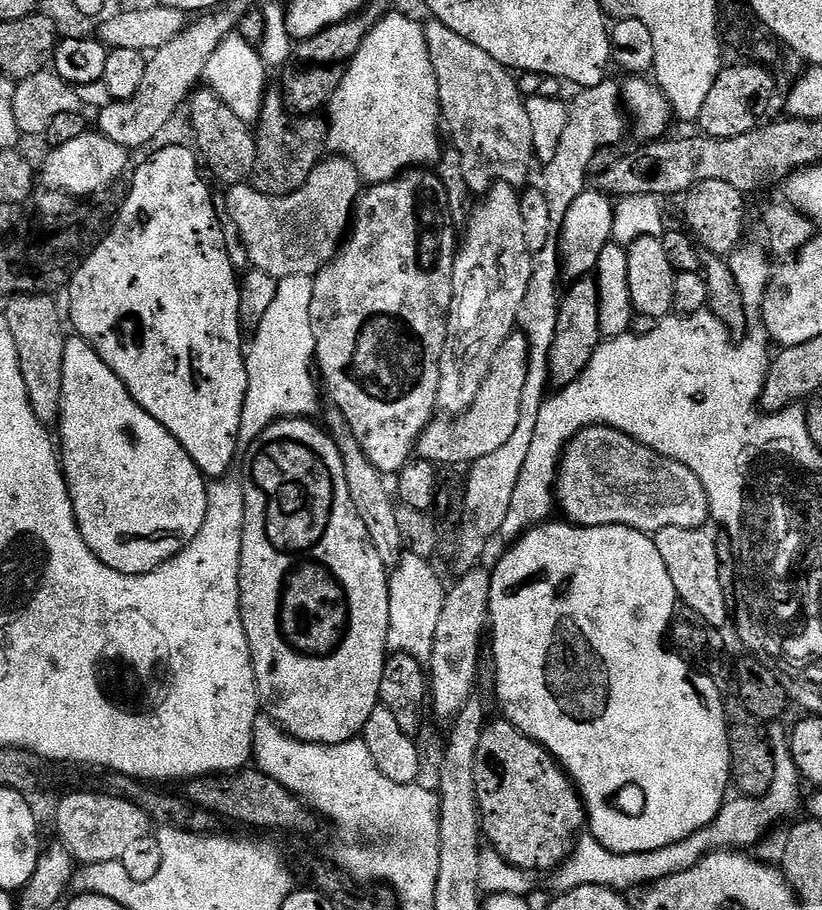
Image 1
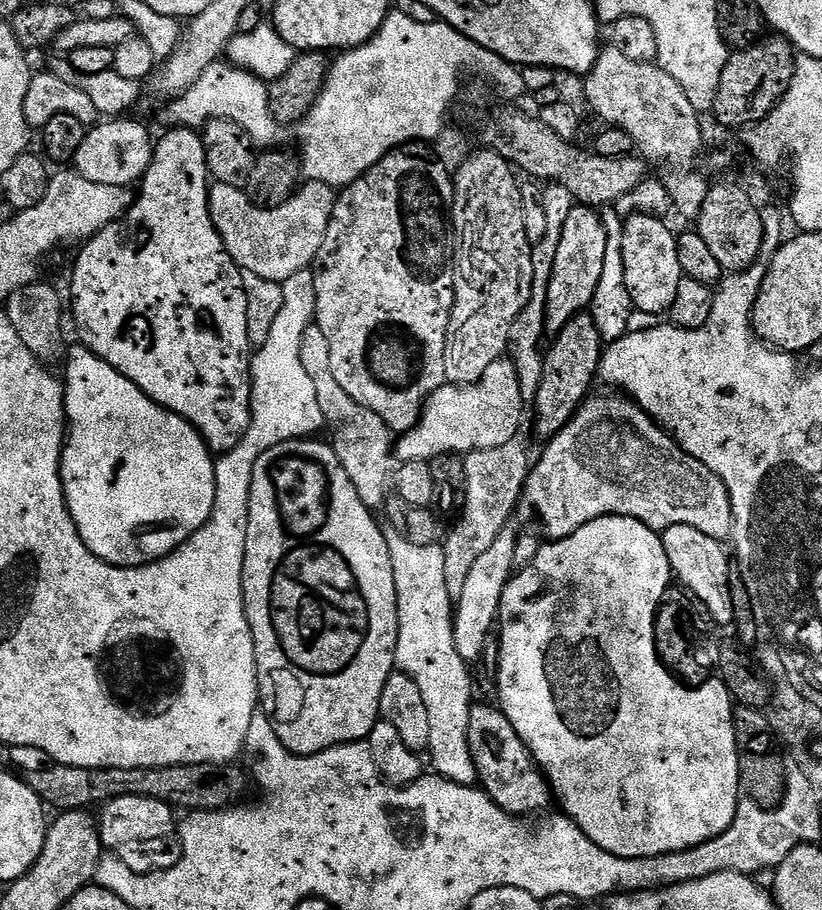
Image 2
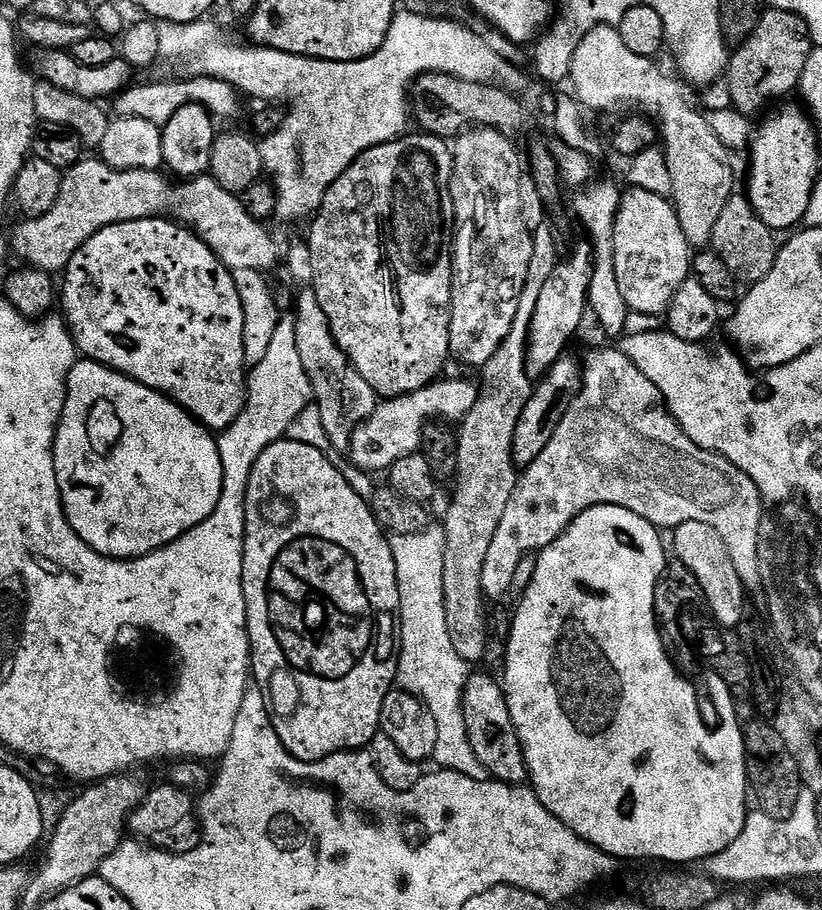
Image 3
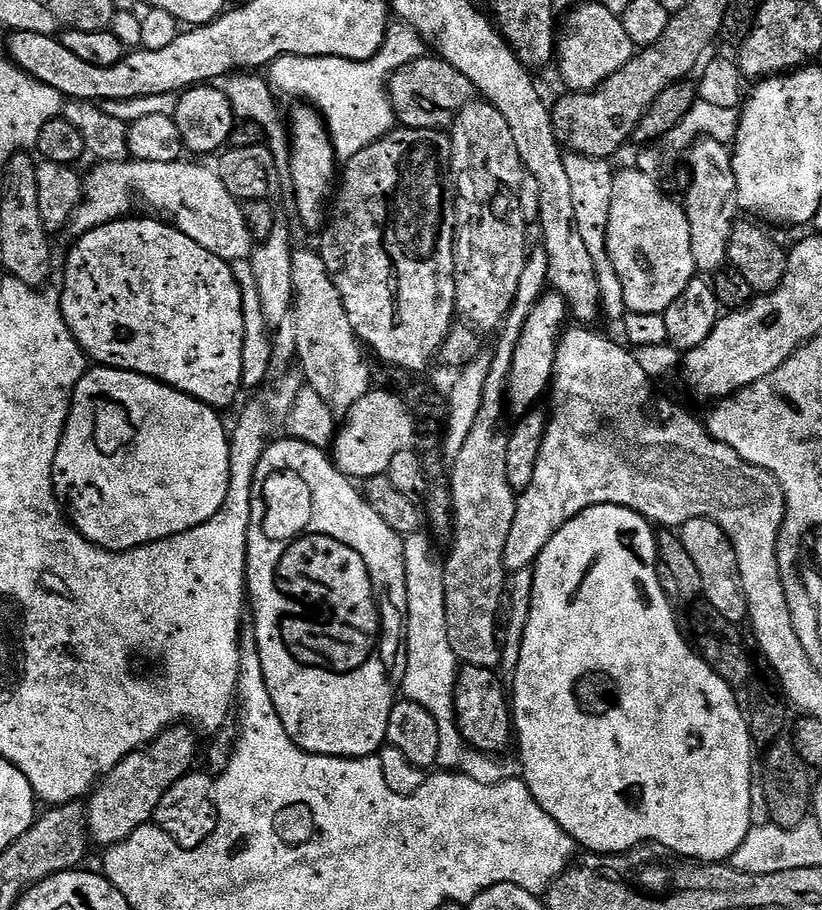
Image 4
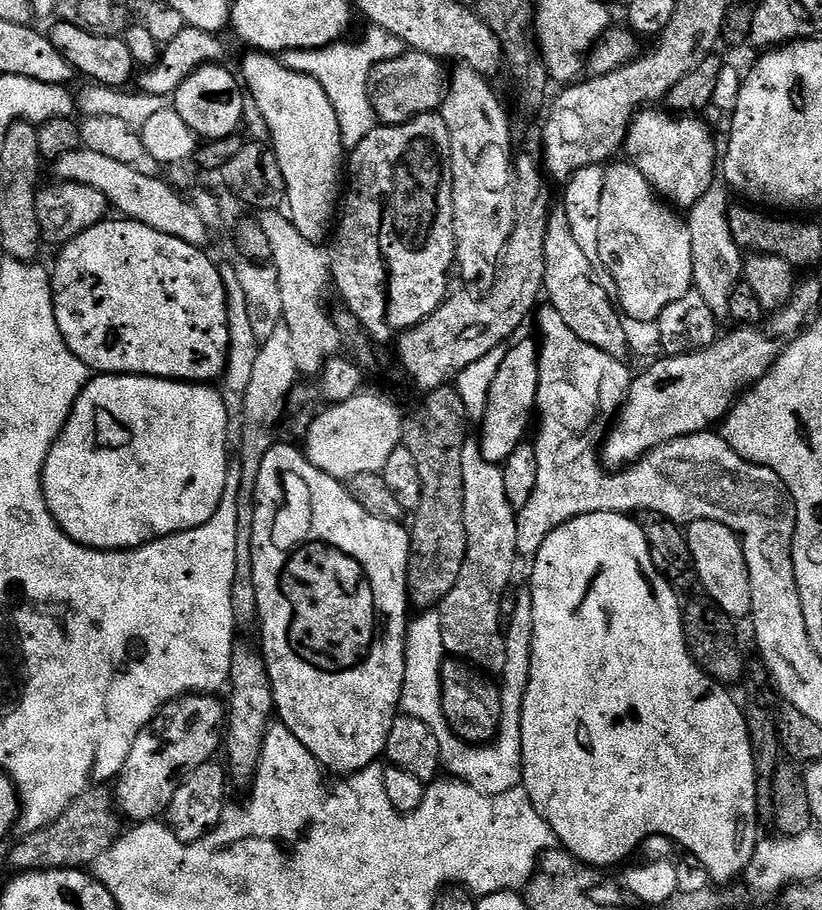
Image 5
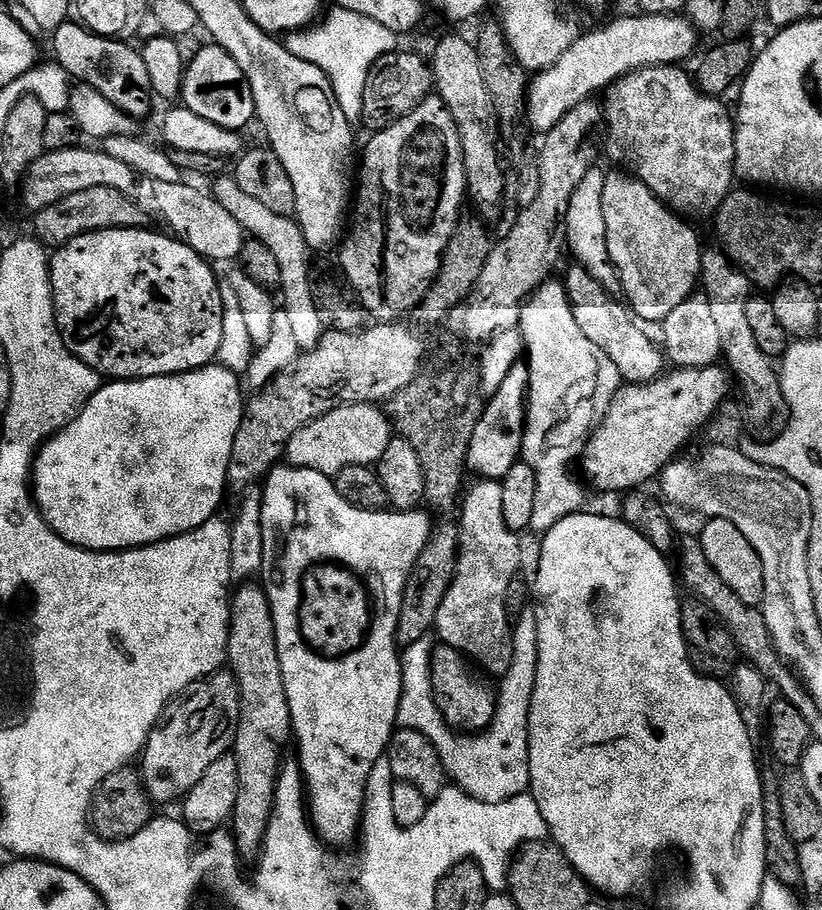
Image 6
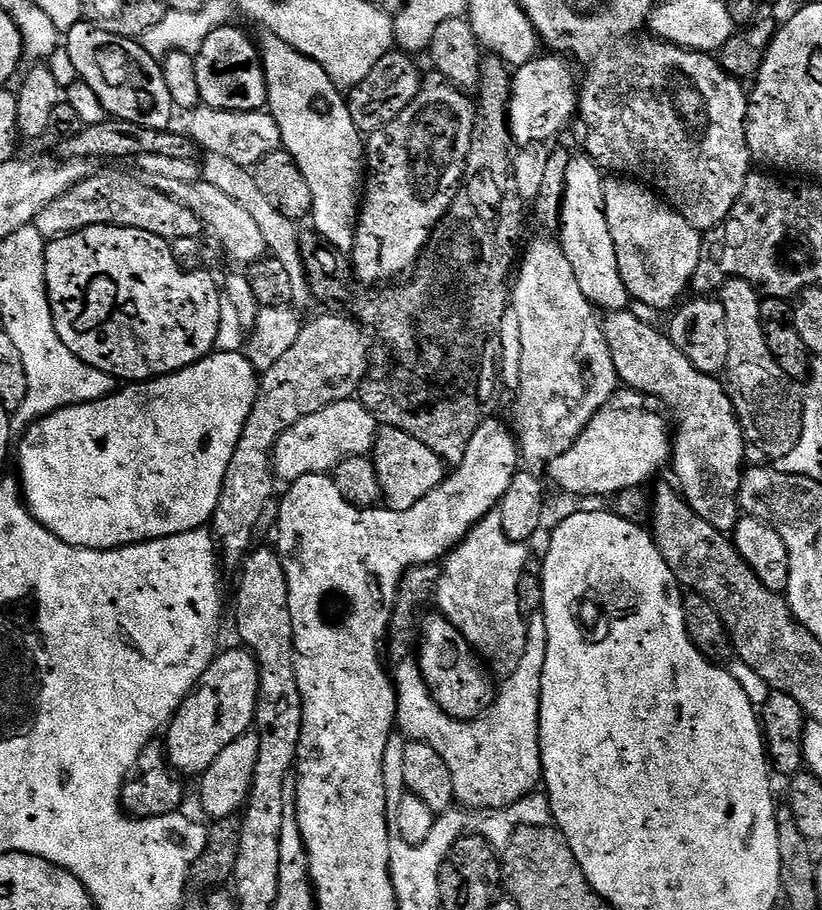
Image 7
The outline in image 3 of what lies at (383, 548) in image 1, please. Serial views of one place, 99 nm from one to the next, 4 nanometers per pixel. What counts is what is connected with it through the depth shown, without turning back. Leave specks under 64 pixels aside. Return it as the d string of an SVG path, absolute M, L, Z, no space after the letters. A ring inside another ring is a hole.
M307 290L300 296L296 304L296 337L298 338L298 355L302 358L302 366L306 366L306 374L310 378L310 386L314 397L314 408L320 411L320 428L328 435L328 440L338 451L347 453L352 446L352 435L358 426L374 414L378 397L376 391L352 368L348 355L338 346L326 316L322 310L322 302L318 302L315 291Z

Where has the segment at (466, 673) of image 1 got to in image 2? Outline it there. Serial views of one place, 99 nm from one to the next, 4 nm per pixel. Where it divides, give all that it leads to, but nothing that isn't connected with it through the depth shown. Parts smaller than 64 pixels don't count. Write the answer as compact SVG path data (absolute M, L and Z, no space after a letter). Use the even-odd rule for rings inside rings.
M511 527L504 528L498 538L494 538L494 546L490 550L485 550L478 562L474 562L474 567L470 570L470 575L466 578L466 583L462 586L462 594L455 597L454 615L452 618L453 640L456 643L458 654L467 662L473 662L484 652L484 647L488 644L488 631L493 631L500 614L500 603L502 602L502 590L506 590L508 580L514 575L514 554L516 553L517 533L512 533Z

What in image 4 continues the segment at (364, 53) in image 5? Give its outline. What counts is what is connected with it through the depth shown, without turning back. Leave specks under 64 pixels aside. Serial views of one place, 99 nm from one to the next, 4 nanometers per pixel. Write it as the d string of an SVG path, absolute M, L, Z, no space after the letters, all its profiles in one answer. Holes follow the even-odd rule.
M392 22L383 46L369 60L343 60L333 56L279 56L266 70L266 80L275 93L306 101L324 119L337 161L354 158L366 146L393 131L396 115L388 100L388 77L411 60L425 55L426 45L409 24Z

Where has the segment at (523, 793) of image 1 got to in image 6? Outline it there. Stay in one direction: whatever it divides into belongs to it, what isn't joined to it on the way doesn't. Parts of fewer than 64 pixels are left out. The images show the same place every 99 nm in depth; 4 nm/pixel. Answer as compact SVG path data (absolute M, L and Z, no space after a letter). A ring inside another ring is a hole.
M441 643L432 649L432 690L435 702L440 708L440 714L451 729L461 734L479 734L491 726L495 717L497 704L497 689L488 685L489 677L472 660L463 653Z

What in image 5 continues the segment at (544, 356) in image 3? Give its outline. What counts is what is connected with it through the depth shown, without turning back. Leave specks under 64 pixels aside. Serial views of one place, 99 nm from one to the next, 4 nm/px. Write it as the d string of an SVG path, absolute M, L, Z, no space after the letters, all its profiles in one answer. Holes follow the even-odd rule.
M535 339L519 340L507 349L509 352L501 358L492 376L492 385L488 388L488 405L484 408L484 425L478 437L482 458L501 466L508 461L510 454L514 454L514 450L518 450L520 444L525 443L527 436L524 435L531 424L533 427L536 412L540 350Z

